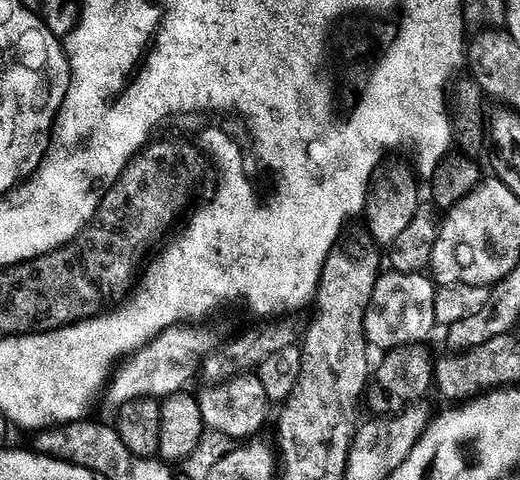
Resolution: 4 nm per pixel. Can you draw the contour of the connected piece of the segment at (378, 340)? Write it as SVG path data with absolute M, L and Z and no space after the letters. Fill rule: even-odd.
M395 270L389 271L390 274L377 277L374 284L370 305L366 309L366 318L364 320L364 331L369 345L382 348L381 350L390 351L391 349L406 344L421 343L426 340L432 330L437 329L435 314L435 296L438 289L437 283L425 273L412 272L402 273ZM386 300L388 300L388 308L390 306L398 306L400 312L398 316L402 316L400 320L388 320L388 332L394 330L394 334L380 334L380 322L378 322L378 310L386 308ZM399 332L413 332L412 334L400 334Z

